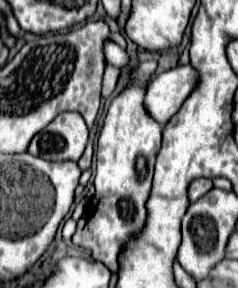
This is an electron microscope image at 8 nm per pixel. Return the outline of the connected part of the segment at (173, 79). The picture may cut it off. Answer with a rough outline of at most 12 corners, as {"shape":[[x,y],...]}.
{"shape":[[179,65],[155,75],[145,111],[159,125],[177,113],[197,73]]}

